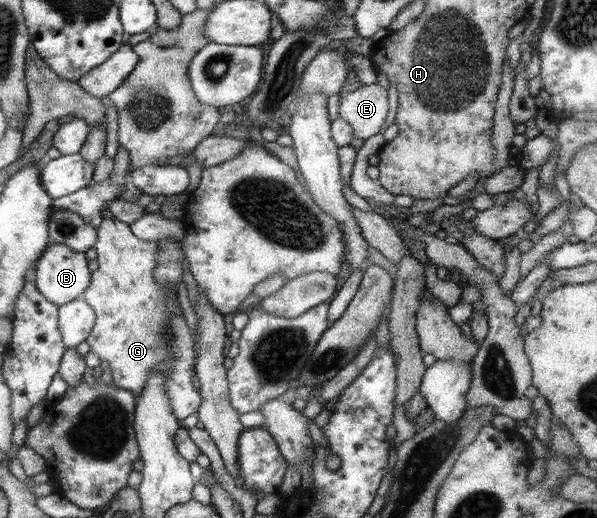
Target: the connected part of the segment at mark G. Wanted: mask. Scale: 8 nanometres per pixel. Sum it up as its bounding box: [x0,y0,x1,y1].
[82,217,201,423]

